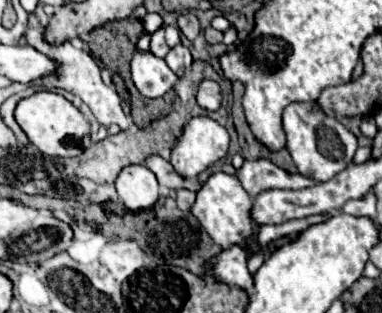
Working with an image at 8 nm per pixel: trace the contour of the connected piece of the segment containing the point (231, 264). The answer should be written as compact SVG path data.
M234 245L222 251L216 259L210 259L210 267L206 275L212 275L222 283L236 285L250 295L254 289L254 275L248 271L248 265L246 265L248 259L250 259L248 251L242 245Z

